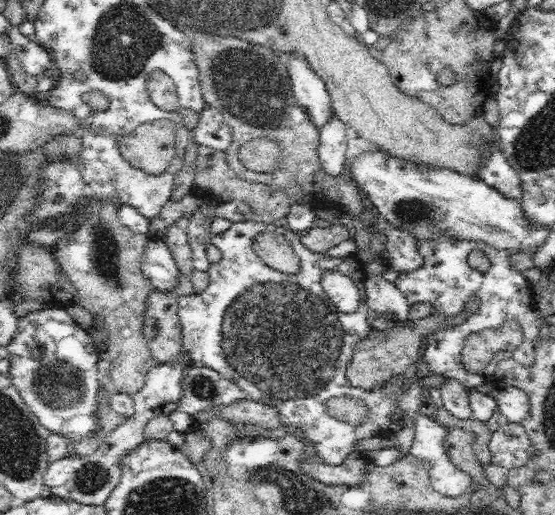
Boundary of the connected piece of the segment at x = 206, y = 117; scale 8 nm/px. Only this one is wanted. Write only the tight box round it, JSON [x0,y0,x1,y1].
[193,105,232,152]

